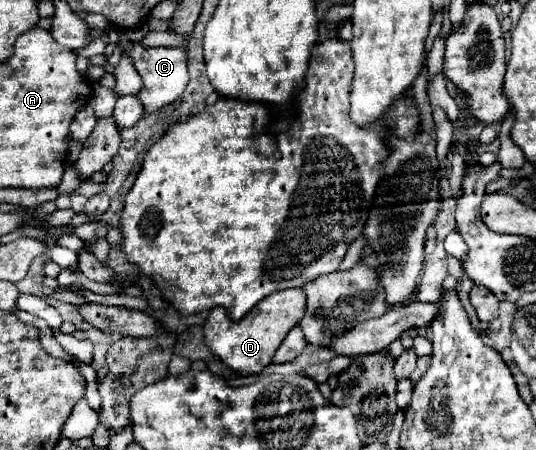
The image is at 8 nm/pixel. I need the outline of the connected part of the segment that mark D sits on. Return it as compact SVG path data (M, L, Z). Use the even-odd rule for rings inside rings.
M288 289L288 291L272 293L266 299L262 299L252 311L248 311L248 315L244 315L240 321L232 321L222 307L216 307L210 311L204 323L206 345L212 349L216 357L220 357L236 373L242 375L260 373L266 365L270 365L272 355L280 347L288 331L300 323L304 311L306 311L304 289Z

